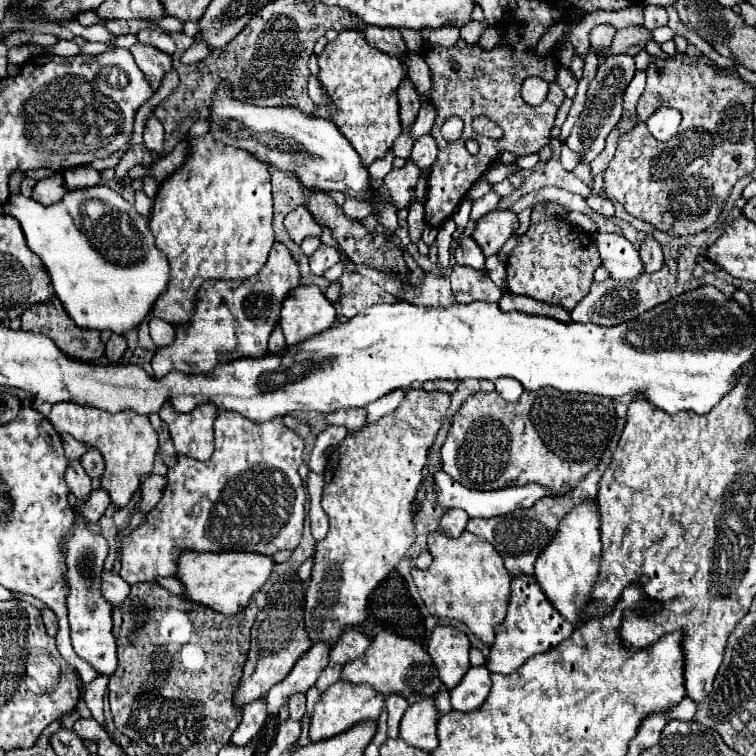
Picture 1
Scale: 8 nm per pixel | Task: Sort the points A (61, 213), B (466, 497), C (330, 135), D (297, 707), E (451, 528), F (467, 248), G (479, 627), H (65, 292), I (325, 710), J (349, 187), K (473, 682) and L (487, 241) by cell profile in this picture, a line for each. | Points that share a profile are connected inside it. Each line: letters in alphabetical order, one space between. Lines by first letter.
A H
B
C J
D
E
F
G
I
K
L

